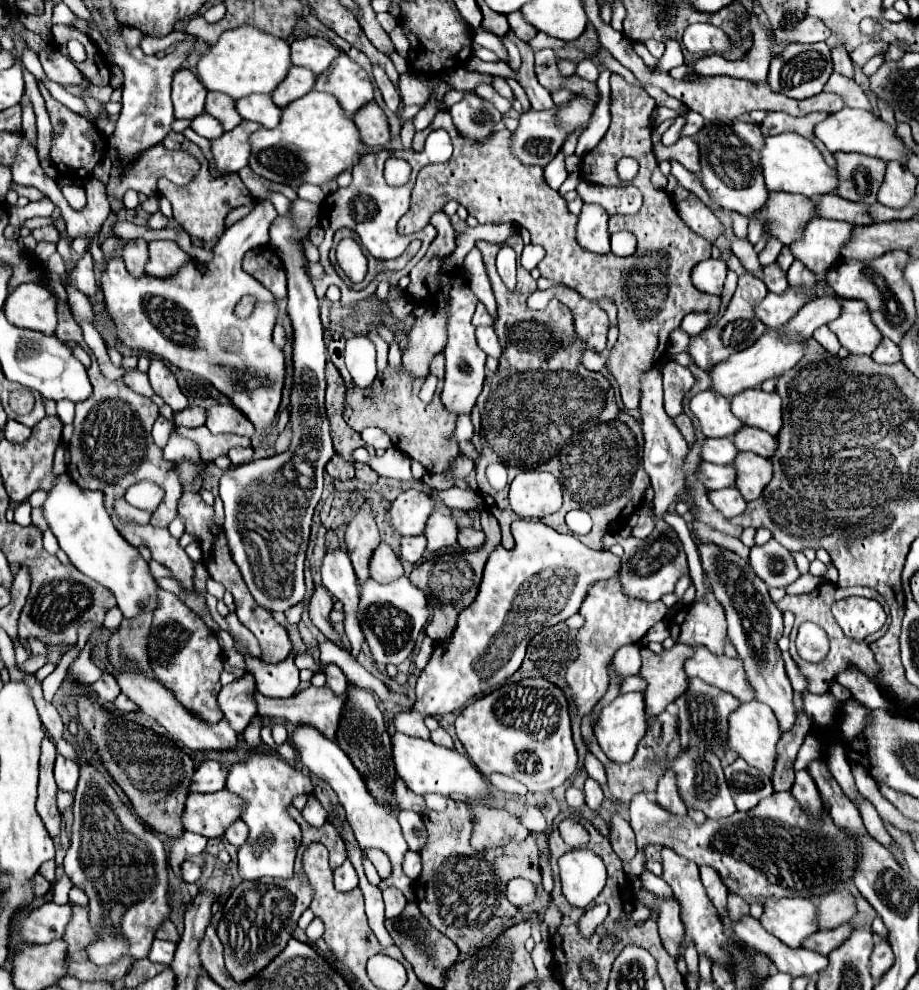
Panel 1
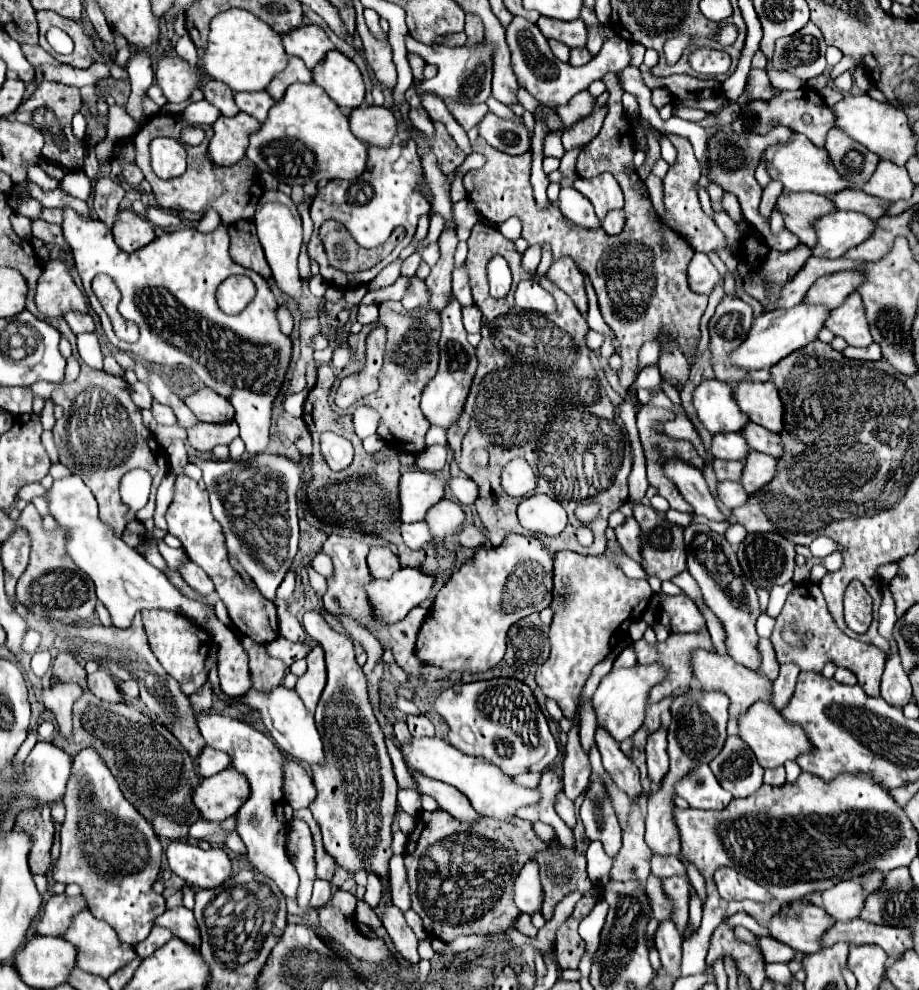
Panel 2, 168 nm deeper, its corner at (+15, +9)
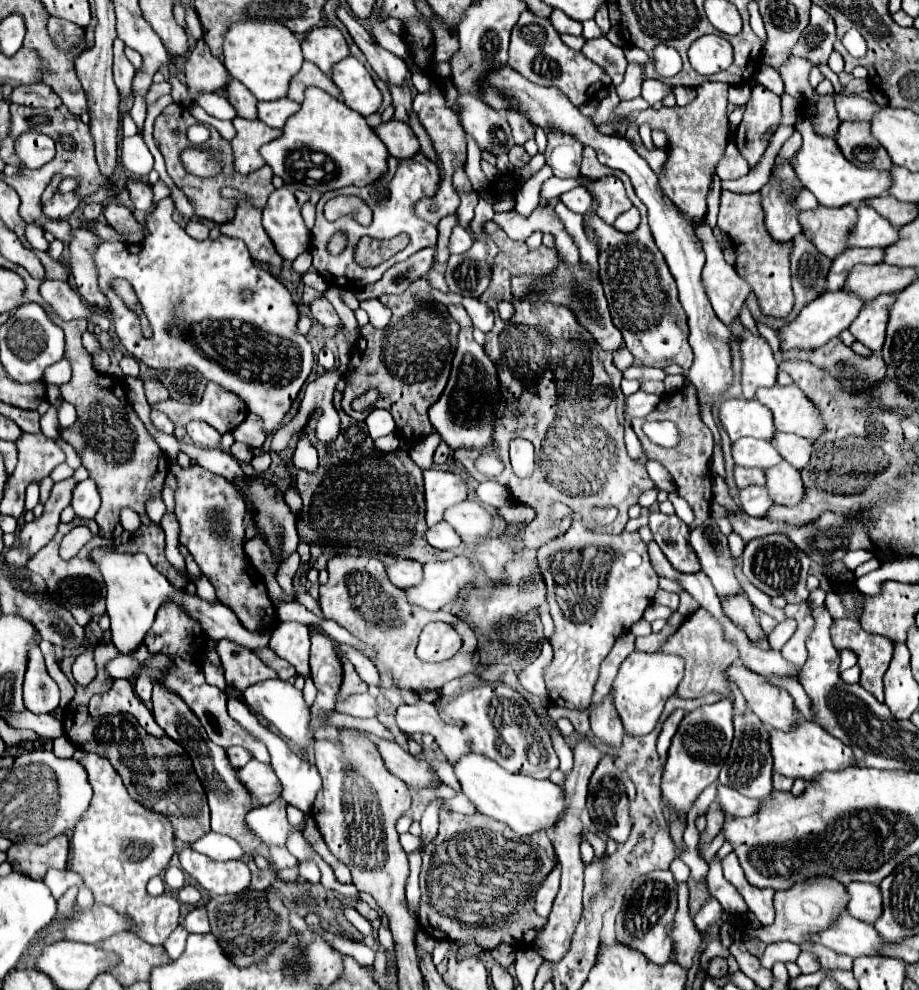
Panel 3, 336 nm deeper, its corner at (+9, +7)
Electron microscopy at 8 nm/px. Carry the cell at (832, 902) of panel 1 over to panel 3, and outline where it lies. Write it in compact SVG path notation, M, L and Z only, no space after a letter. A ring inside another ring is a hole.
M854 882L846 886L848 894L850 894L850 902L848 902L848 914L852 914L854 918L874 924L878 920L878 916L882 914L882 892L878 886L874 884L866 884L866 882Z

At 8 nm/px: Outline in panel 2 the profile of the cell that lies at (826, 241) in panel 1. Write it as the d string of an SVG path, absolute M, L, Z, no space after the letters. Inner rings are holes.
M832 212L820 216L816 224L816 246L810 248L816 258L840 258L848 248L860 244L874 230L874 222L860 212Z

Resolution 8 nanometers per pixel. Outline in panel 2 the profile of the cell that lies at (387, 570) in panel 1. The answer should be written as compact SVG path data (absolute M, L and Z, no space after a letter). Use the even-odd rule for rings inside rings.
M372 546L368 554L368 568L374 578L390 578L396 570L400 570L398 556L384 546Z

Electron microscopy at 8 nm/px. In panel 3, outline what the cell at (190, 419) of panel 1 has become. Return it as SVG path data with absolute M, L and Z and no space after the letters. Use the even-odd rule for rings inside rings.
M152 410L152 412L150 412L150 420L152 420L152 424L154 424L160 432L164 432L164 434L172 434L172 432L174 432L174 424L168 420L168 416L166 416L164 412Z

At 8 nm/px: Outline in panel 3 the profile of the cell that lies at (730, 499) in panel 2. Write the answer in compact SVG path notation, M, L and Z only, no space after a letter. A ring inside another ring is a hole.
M748 486L740 490L740 506L750 516L764 518L772 504L774 500L770 500L770 494L766 492L764 486Z

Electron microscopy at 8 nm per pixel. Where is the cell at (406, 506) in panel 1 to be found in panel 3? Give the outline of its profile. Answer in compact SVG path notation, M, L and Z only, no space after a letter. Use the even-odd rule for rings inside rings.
M424 470L426 524L442 522L442 512L468 496L468 488L458 474L444 470Z

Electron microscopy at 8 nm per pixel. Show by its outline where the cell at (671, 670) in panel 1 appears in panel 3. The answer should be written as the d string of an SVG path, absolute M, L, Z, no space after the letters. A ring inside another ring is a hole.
M704 608L696 610L694 614L690 614L682 626L676 630L674 636L670 636L662 648L662 652L666 654L678 654L686 660L686 674L684 680L678 686L678 696L682 698L700 698L704 694L720 694L720 696L728 696L728 680L726 680L726 668L736 660L738 648L734 648L734 644L730 644L730 640L726 640L724 632L722 632L722 624L718 624L718 620L714 620L714 616L710 616L710 612L706 612Z

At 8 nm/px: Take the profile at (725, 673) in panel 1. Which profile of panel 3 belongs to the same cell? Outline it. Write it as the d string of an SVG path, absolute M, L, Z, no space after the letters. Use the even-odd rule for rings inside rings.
M732 664L726 670L730 680L736 680L740 692L744 694L750 710L770 728L790 730L798 722L800 714L794 706L794 700L784 688L770 684L764 676L750 672L746 666Z

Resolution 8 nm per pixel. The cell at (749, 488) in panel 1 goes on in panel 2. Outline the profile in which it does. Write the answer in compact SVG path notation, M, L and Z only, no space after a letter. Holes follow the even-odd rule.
M752 450L752 454L744 458L744 476L740 476L740 484L744 486L744 490L748 490L748 494L754 494L764 484L768 484L774 478L774 474L776 458Z

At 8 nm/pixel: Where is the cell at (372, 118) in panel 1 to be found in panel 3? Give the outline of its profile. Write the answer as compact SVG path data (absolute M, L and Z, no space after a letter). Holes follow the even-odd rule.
M390 120L390 122L384 122L380 124L378 128L374 128L376 134L380 136L380 140L386 144L388 152L400 160L404 158L410 158L414 154L420 152L420 144L418 144L418 138L414 136L412 128L404 122L398 122L398 120Z

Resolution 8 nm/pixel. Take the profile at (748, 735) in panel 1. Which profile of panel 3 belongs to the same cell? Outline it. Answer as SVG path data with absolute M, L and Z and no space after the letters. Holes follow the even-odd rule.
M800 722L792 732L772 730L770 732L770 748L774 756L774 770L788 778L802 778L806 782L812 782L818 774L826 770L844 770L854 766L854 754L850 752L850 746L838 742L834 736L830 736L820 724L816 722Z

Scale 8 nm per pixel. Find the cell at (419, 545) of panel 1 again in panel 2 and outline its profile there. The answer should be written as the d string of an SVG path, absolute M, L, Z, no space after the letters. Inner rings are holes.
M414 522L414 524L402 524L400 526L404 544L410 546L412 550L420 550L422 546L432 544L432 534L426 526L426 522Z

